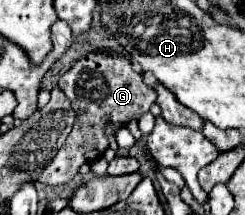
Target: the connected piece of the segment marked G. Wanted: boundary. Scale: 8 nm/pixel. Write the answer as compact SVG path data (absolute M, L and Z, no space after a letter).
M91 52L77 60L59 78L59 88L71 100L73 110L77 112L77 122L55 158L39 174L37 180L45 186L67 184L69 180L73 180L81 164L101 158L109 148L109 138L105 136L107 124L111 124L113 132L117 132L121 126L127 126L131 120L139 120L145 112L149 112L149 106L157 100L157 92L145 86L143 76L133 70L131 62L103 52Z

